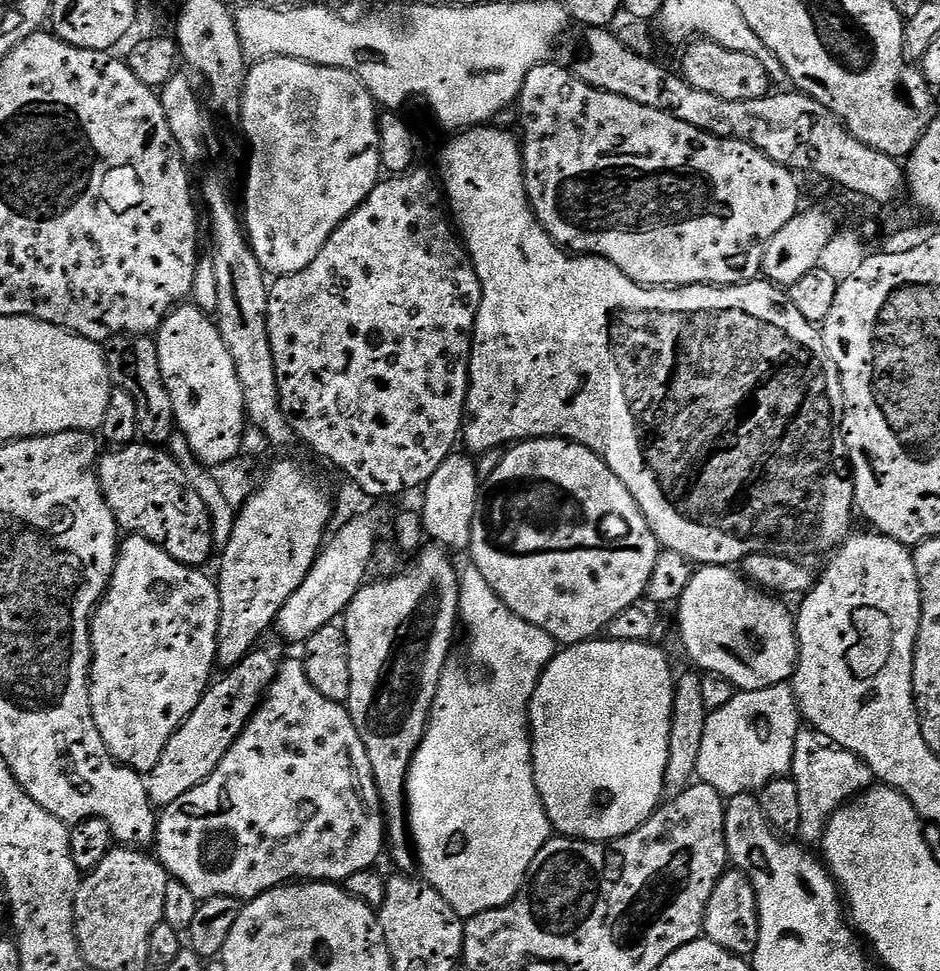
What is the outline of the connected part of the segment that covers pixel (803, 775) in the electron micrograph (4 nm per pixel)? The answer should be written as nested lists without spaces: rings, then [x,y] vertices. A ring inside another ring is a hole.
[[[801,727],[794,742],[794,758],[790,779],[798,786],[798,803],[802,810],[802,822],[798,833],[799,839],[819,841],[828,825],[828,819],[862,792],[873,787],[874,777],[870,766],[850,750],[838,746],[826,738],[826,734],[813,728]]]

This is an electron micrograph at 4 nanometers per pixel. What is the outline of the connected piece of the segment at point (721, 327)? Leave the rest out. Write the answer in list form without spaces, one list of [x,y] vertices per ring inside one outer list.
[[[477,126],[453,135],[449,139],[452,141],[440,152],[441,173],[439,172],[439,175],[442,177],[442,191],[446,197],[447,207],[450,209],[451,219],[458,229],[458,235],[468,250],[468,257],[472,259],[472,265],[478,274],[482,290],[480,309],[476,315],[476,329],[472,332],[472,361],[468,371],[468,407],[462,429],[462,444],[469,448],[465,449],[472,454],[481,454],[494,448],[504,448],[521,442],[535,442],[546,436],[555,436],[561,440],[586,446],[591,452],[598,453],[600,459],[606,462],[606,466],[610,470],[614,470],[614,474],[618,478],[622,478],[626,490],[630,490],[632,500],[638,502],[641,516],[646,518],[648,531],[656,535],[657,545],[660,548],[678,550],[678,554],[682,554],[696,566],[736,566],[744,561],[751,552],[768,554],[773,550],[792,550],[788,548],[801,548],[804,552],[828,552],[831,548],[838,547],[847,538],[848,531],[852,528],[856,490],[852,483],[848,451],[844,445],[844,432],[840,428],[844,421],[844,391],[840,381],[840,371],[834,358],[830,358],[830,354],[826,350],[821,329],[817,325],[811,324],[806,318],[802,318],[802,313],[794,307],[794,302],[790,302],[788,293],[783,287],[763,278],[757,278],[745,284],[695,284],[685,288],[649,288],[647,284],[639,284],[626,274],[622,274],[622,270],[618,270],[618,266],[614,266],[614,262],[610,262],[606,258],[587,254],[569,254],[559,244],[552,241],[550,234],[532,213],[532,204],[528,200],[524,185],[524,153],[521,141],[515,135],[512,137],[508,133],[510,131],[507,127],[488,127],[492,126]]]

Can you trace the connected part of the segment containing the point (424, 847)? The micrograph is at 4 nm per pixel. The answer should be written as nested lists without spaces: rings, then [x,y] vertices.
[[[461,567],[460,574],[460,614],[459,623],[468,631],[468,656],[472,659],[472,665],[467,668],[464,664],[449,662],[444,665],[444,672],[440,676],[440,689],[432,703],[432,713],[428,715],[428,728],[424,731],[422,742],[414,754],[414,758],[408,763],[408,781],[404,787],[406,797],[406,823],[410,833],[411,843],[414,845],[414,855],[418,865],[418,872],[426,883],[450,906],[460,917],[467,918],[477,916],[486,910],[494,910],[506,906],[518,894],[518,890],[524,885],[526,874],[530,870],[530,862],[534,862],[534,854],[542,850],[547,840],[553,839],[554,829],[548,821],[546,810],[540,801],[540,795],[534,782],[534,770],[532,769],[532,737],[528,727],[528,707],[532,701],[534,690],[540,681],[540,675],[546,670],[546,666],[554,659],[558,651],[558,645],[550,634],[546,634],[544,628],[534,626],[530,621],[520,617],[519,612],[512,612],[510,606],[506,606],[504,598],[496,593],[495,588],[490,586],[486,578],[482,578],[479,567]]]

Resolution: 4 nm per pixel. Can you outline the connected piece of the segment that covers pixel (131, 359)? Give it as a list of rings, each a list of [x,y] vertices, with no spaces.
[[[116,336],[107,341],[108,373],[115,387],[126,390],[134,397],[138,410],[139,439],[146,444],[164,446],[177,435],[174,402],[166,390],[162,370],[158,366],[158,350],[152,336]]]

